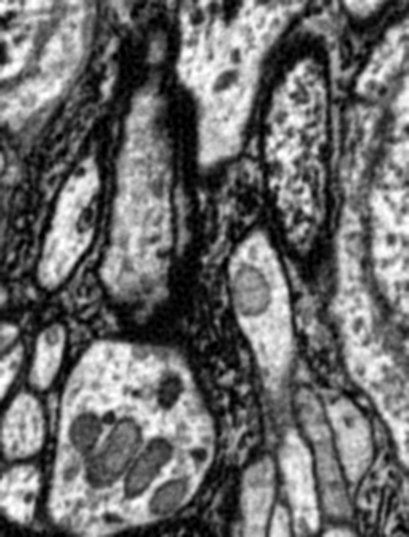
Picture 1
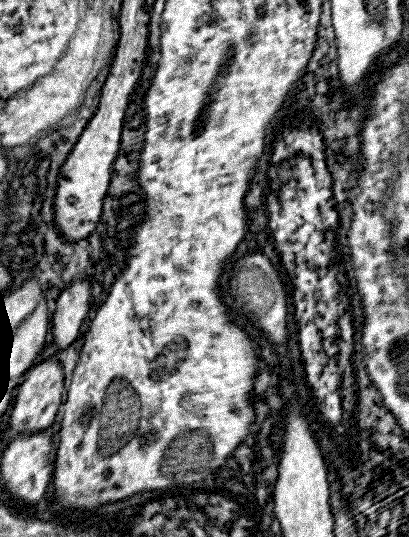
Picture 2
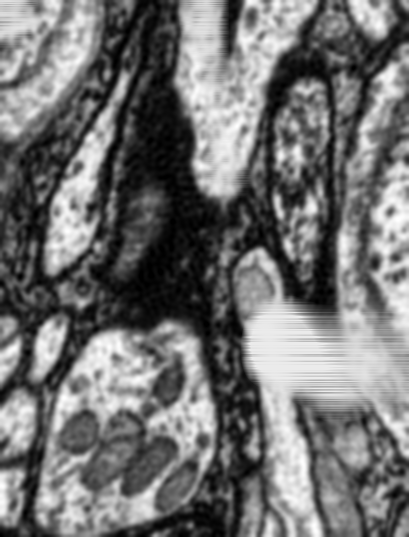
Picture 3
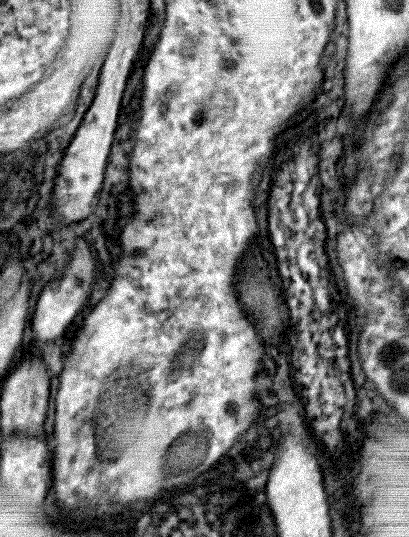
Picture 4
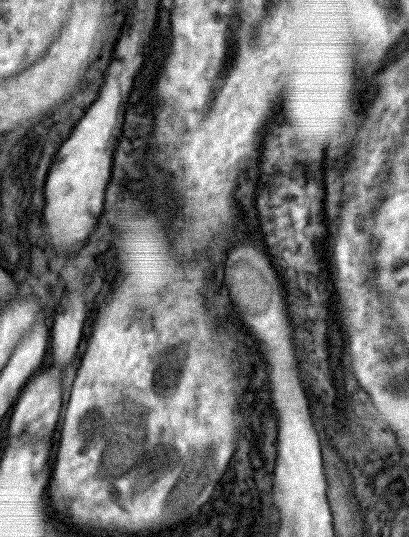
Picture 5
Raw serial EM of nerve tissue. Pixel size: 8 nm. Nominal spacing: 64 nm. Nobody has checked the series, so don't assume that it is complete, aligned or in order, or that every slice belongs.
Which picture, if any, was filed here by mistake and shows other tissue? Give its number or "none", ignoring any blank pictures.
none

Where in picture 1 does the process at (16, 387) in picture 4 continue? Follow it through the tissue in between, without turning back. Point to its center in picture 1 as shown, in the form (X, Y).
(23, 429)

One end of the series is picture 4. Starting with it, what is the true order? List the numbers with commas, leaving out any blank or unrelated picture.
4, 2, 5, 3, 1

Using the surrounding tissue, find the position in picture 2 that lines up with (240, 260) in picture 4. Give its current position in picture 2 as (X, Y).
(236, 260)

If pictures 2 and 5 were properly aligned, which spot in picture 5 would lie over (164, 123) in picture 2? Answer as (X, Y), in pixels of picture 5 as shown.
(171, 110)

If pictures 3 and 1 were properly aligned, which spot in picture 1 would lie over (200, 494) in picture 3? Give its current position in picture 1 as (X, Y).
(203, 493)

